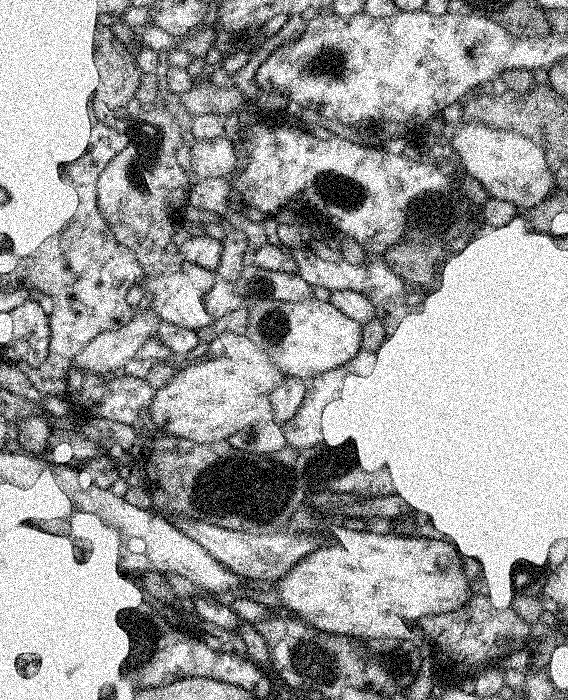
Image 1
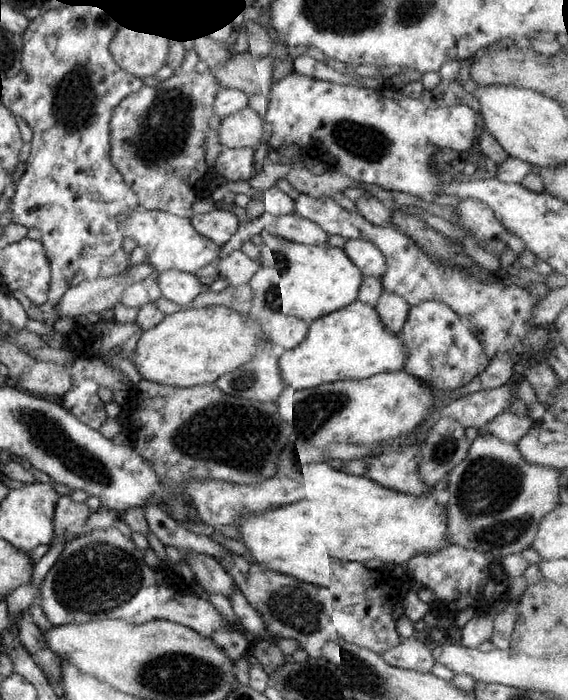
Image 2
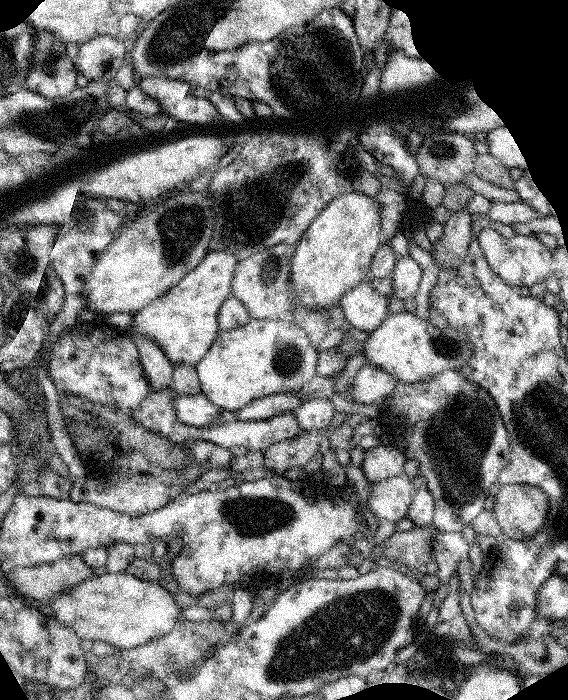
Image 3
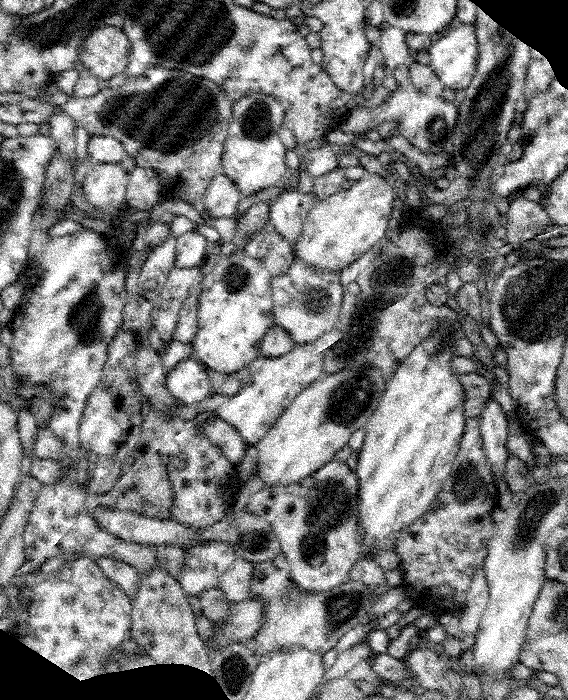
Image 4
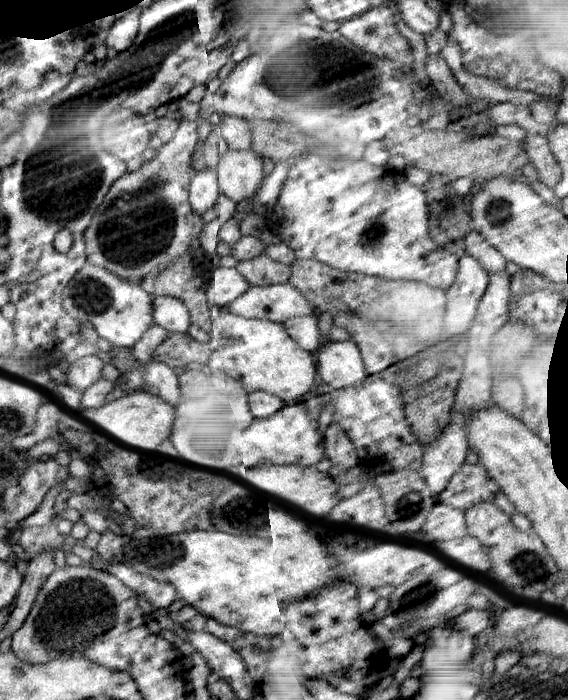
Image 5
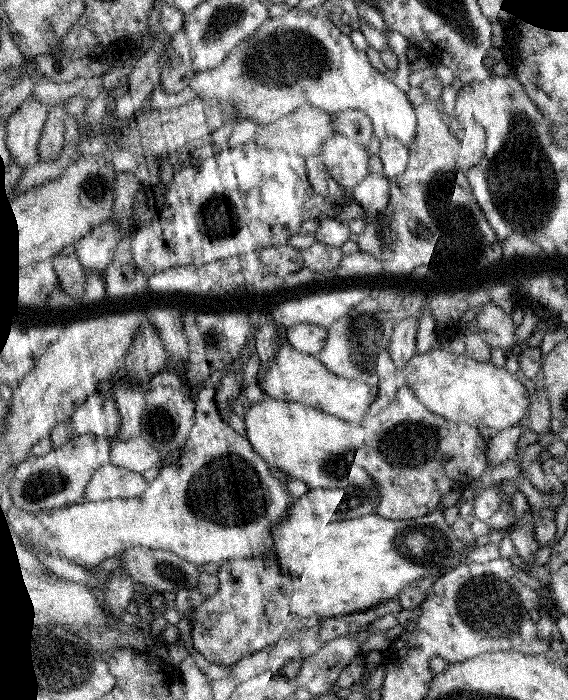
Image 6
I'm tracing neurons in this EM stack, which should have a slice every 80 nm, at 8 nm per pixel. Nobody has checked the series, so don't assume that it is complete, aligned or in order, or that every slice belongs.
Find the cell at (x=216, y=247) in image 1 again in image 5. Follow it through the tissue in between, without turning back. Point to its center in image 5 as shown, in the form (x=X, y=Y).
(x=170, y=314)

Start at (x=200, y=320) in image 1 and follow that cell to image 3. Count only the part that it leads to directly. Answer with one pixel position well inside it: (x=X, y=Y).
(x=407, y=348)

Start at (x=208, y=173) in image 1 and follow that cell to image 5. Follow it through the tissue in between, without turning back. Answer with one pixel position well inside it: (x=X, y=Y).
(x=238, y=174)

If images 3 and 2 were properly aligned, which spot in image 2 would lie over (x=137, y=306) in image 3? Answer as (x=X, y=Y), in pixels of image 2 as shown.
(x=372, y=379)

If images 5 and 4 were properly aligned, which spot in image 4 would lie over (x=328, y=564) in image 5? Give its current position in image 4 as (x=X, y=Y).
(x=378, y=504)

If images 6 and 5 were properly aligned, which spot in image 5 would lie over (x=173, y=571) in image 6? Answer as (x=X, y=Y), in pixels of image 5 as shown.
(x=402, y=602)

